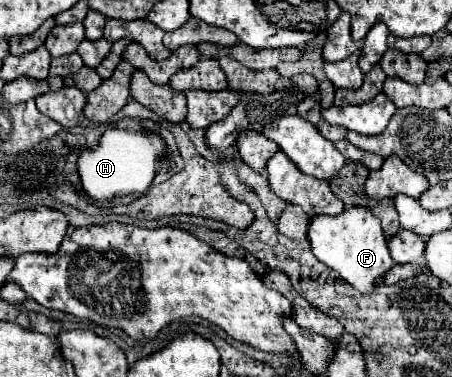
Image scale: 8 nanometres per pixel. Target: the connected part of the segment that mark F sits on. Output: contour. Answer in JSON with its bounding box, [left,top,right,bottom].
[309,207,393,293]

